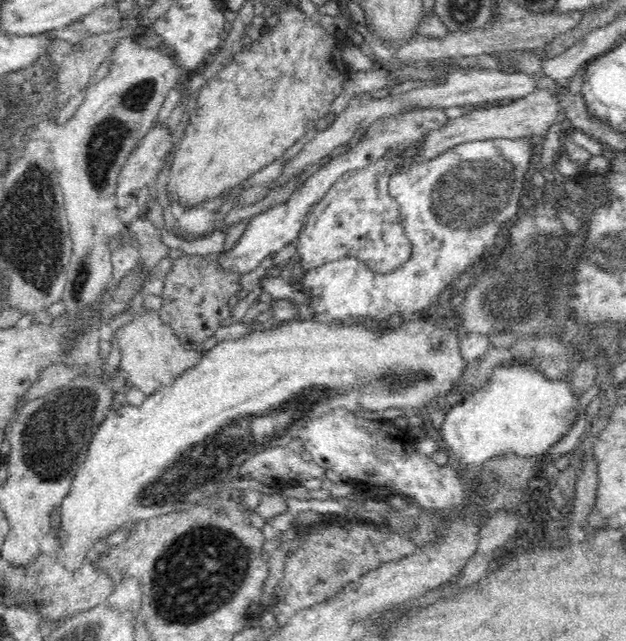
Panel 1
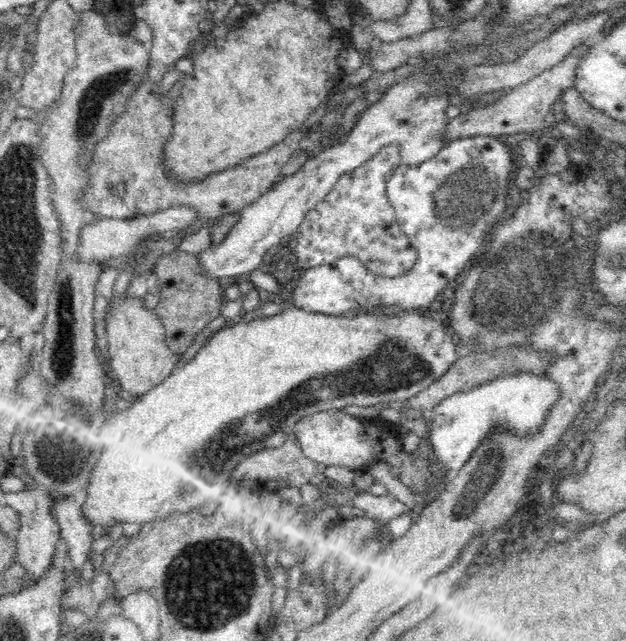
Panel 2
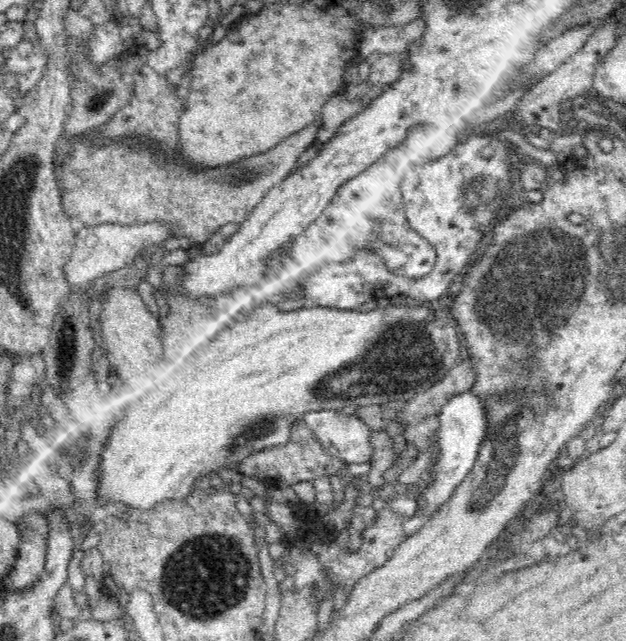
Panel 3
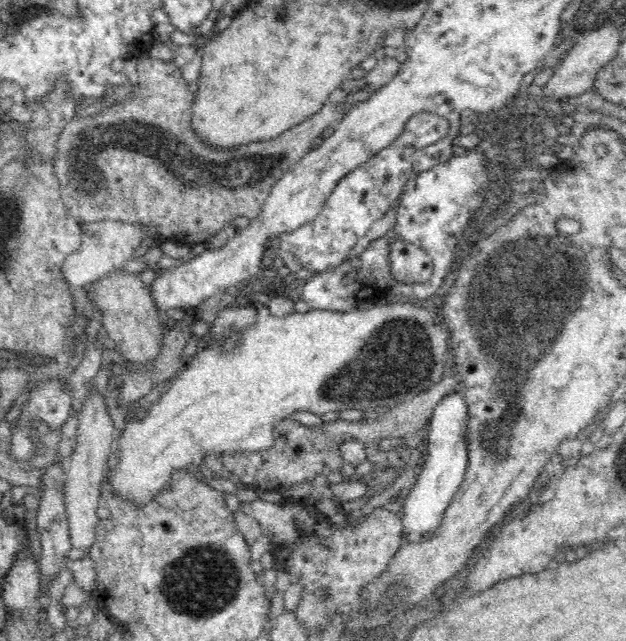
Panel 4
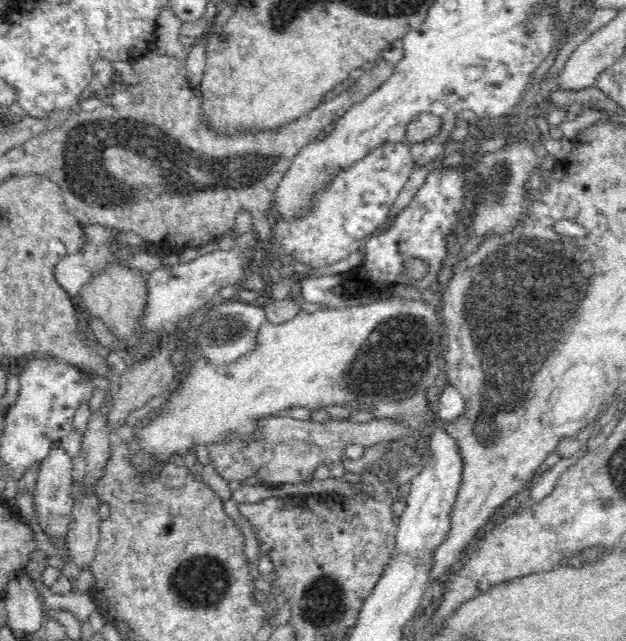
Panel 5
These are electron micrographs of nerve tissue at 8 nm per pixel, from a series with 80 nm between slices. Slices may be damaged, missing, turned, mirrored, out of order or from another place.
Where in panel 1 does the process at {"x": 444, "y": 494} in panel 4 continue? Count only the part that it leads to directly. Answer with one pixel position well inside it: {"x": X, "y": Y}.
{"x": 520, "y": 412}

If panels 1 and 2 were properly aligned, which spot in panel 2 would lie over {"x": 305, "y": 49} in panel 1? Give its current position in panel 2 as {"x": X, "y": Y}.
{"x": 292, "y": 46}

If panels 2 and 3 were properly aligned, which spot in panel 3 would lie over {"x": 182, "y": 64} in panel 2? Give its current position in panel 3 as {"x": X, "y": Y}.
{"x": 184, "y": 72}

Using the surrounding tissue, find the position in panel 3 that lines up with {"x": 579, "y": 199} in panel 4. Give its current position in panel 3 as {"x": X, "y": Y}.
{"x": 584, "y": 194}

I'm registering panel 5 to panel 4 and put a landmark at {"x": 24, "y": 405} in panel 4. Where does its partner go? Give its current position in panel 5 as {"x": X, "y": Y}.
{"x": 24, "y": 405}

